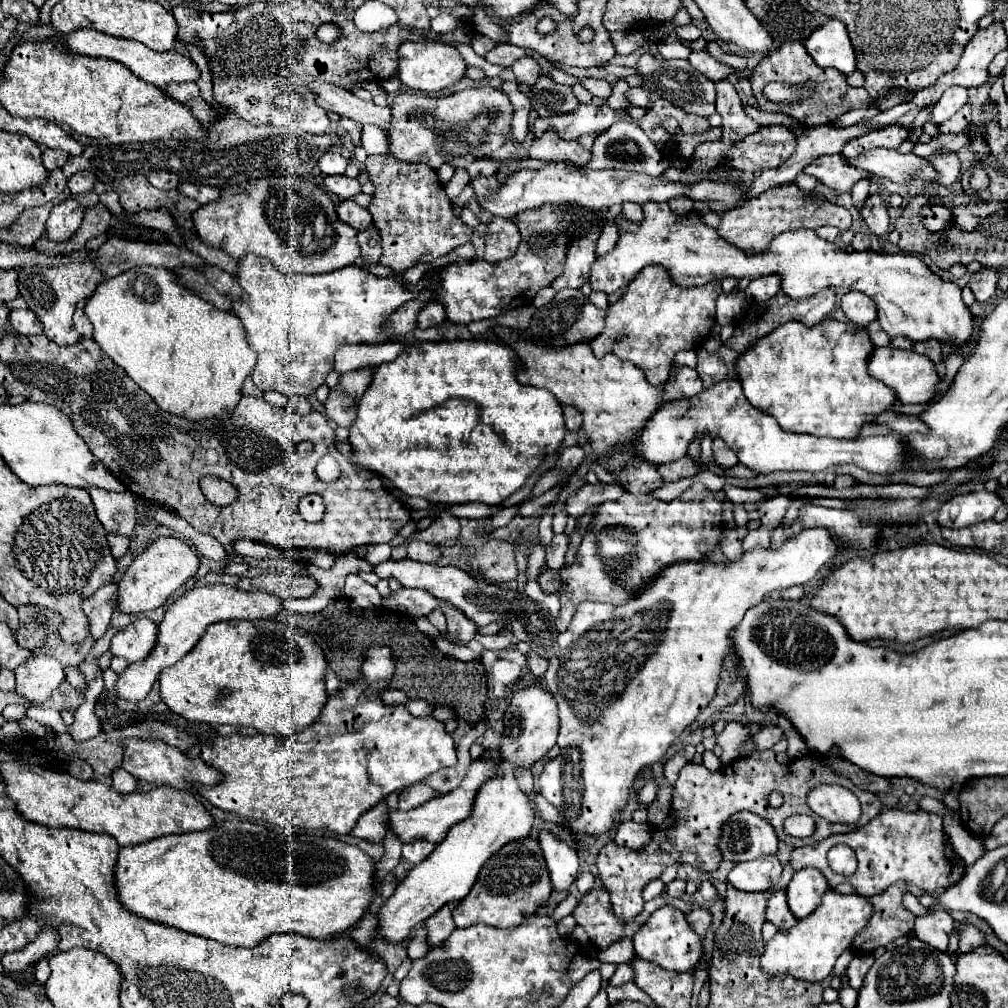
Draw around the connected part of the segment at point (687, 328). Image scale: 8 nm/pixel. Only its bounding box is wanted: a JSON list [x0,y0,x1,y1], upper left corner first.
[590,266,722,386]

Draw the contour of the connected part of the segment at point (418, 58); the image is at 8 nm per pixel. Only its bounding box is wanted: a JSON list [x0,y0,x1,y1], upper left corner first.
[398,42,466,92]

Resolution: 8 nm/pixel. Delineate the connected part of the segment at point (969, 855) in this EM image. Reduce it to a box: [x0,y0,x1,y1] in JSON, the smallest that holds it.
[944,818,986,866]

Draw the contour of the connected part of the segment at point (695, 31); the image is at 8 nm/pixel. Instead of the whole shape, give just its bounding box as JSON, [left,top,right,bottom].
[676,24,700,40]

